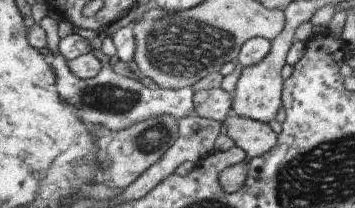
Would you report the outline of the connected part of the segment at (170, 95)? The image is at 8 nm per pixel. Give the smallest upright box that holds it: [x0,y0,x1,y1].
[37,16,193,132]

